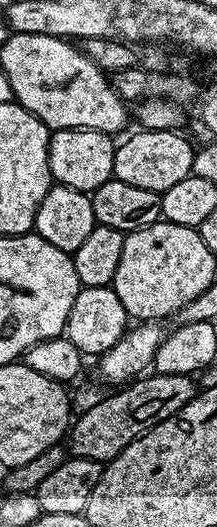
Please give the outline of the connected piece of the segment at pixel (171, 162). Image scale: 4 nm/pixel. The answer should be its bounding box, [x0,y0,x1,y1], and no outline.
[113,129,195,194]

